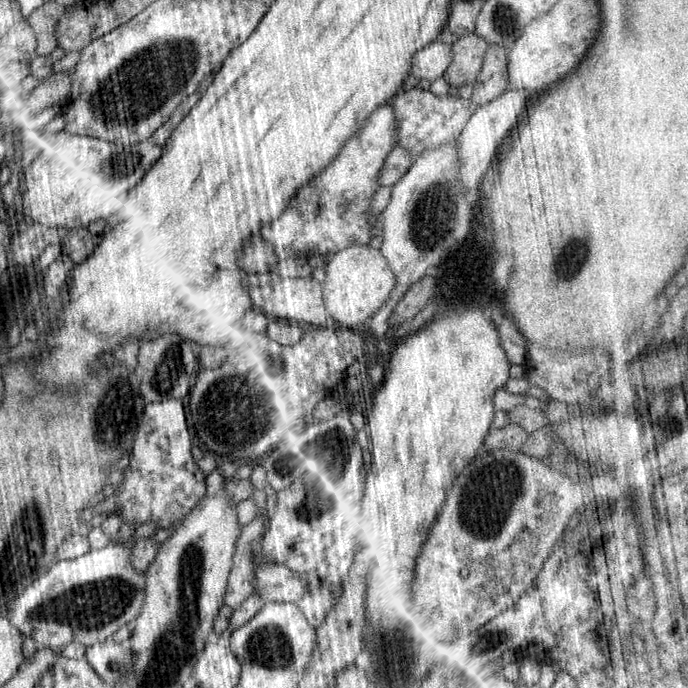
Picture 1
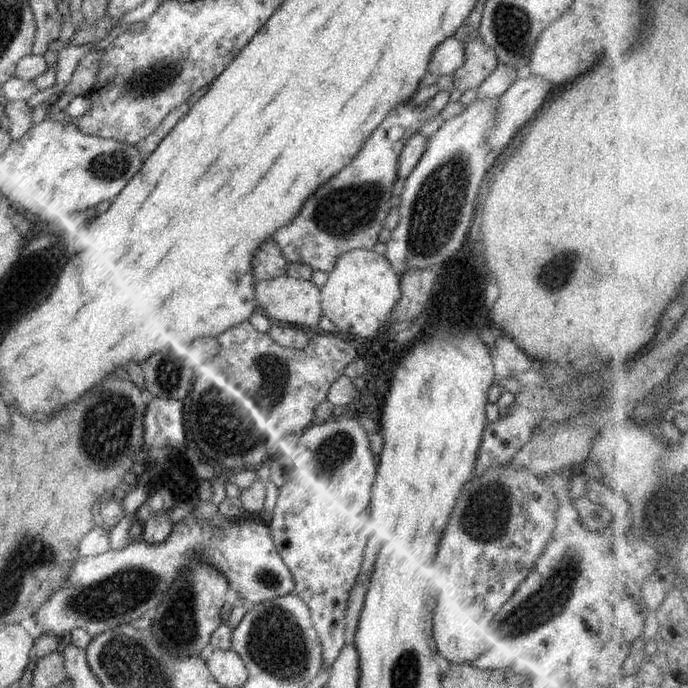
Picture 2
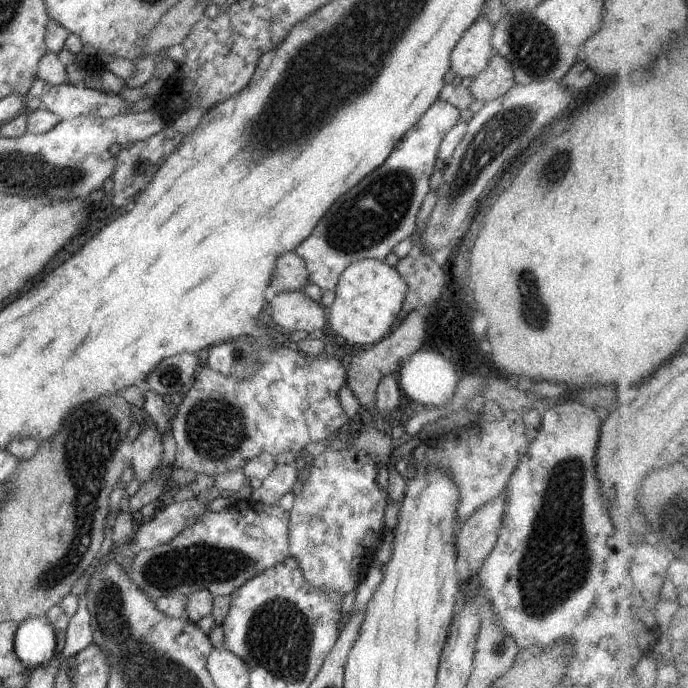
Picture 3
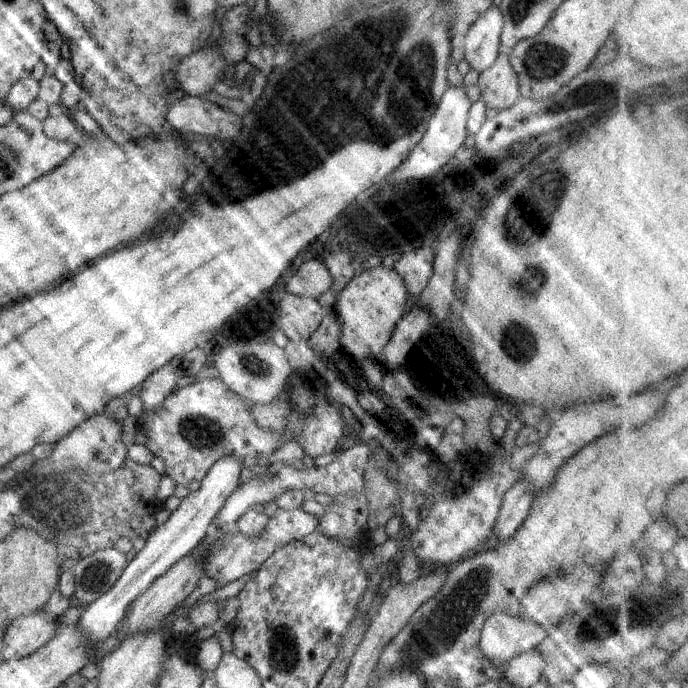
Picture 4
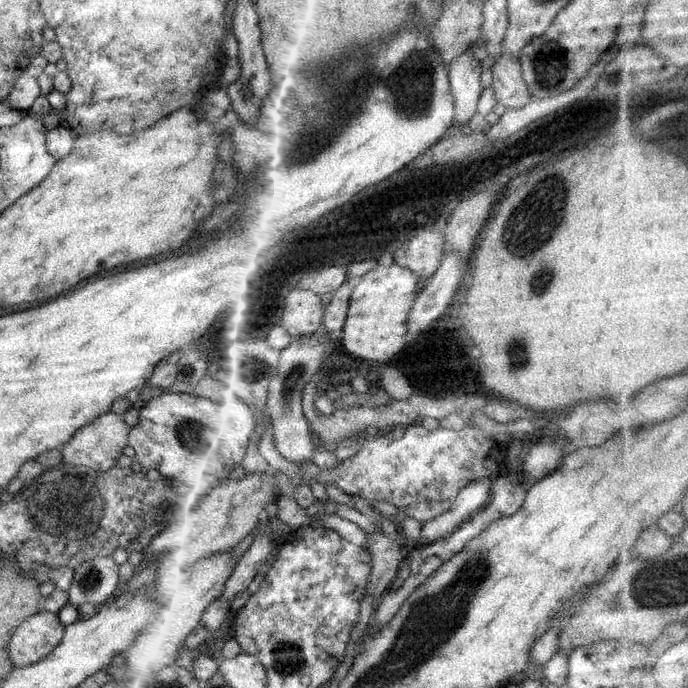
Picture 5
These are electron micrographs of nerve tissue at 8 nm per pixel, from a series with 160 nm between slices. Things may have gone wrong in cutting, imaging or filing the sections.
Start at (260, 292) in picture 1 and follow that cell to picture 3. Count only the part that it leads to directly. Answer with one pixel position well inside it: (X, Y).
(295, 312)

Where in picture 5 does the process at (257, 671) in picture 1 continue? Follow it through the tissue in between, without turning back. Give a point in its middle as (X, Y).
(300, 623)

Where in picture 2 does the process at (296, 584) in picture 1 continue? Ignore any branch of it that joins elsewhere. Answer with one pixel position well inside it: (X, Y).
(106, 591)

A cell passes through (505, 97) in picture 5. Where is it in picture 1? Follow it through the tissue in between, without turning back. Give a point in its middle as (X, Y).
(468, 55)

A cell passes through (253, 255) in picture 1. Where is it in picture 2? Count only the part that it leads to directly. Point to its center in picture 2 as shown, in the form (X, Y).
(268, 263)

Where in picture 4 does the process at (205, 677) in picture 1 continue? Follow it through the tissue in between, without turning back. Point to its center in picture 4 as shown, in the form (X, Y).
(239, 683)

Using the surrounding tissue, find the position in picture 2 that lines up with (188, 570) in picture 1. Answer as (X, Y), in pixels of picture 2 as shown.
(189, 569)

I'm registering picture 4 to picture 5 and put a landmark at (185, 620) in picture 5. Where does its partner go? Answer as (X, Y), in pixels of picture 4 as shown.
(185, 627)

